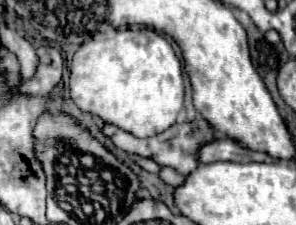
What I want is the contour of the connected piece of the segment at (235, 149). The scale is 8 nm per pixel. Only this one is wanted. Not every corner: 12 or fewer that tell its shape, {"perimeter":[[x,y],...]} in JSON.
{"perimeter":[[216,139],[200,149],[202,163],[276,163],[278,159]]}

